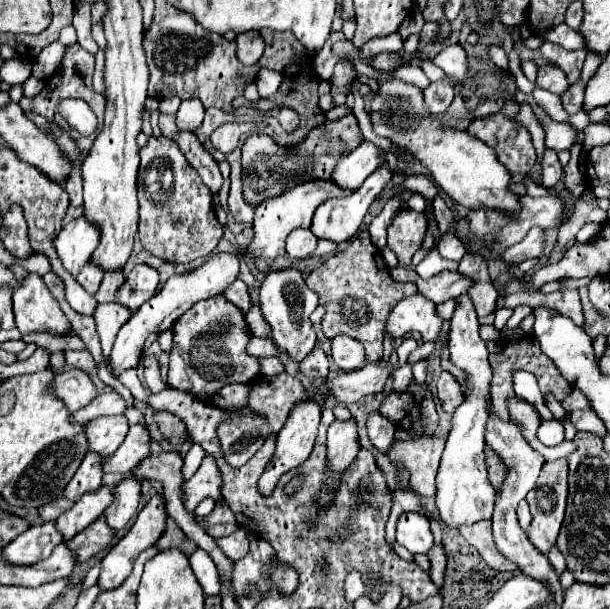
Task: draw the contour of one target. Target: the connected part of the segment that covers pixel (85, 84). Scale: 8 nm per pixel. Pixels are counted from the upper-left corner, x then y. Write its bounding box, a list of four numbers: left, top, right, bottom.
[20,44,104,120]

